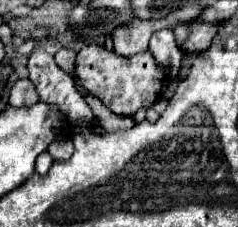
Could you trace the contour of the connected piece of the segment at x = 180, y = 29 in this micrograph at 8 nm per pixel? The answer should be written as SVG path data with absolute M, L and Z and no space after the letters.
M186 21L186 23L178 23L172 27L172 33L174 33L174 39L176 43L184 42L190 34L191 25L194 25L194 21Z

